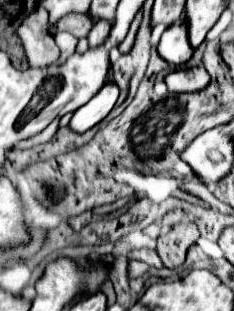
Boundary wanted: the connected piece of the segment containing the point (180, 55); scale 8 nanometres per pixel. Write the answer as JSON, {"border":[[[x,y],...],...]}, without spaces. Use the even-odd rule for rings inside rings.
{"border":[[[187,20],[181,24],[175,24],[165,30],[161,36],[161,42],[157,46],[161,58],[165,58],[169,64],[185,64],[193,56],[193,48],[187,40]]]}

